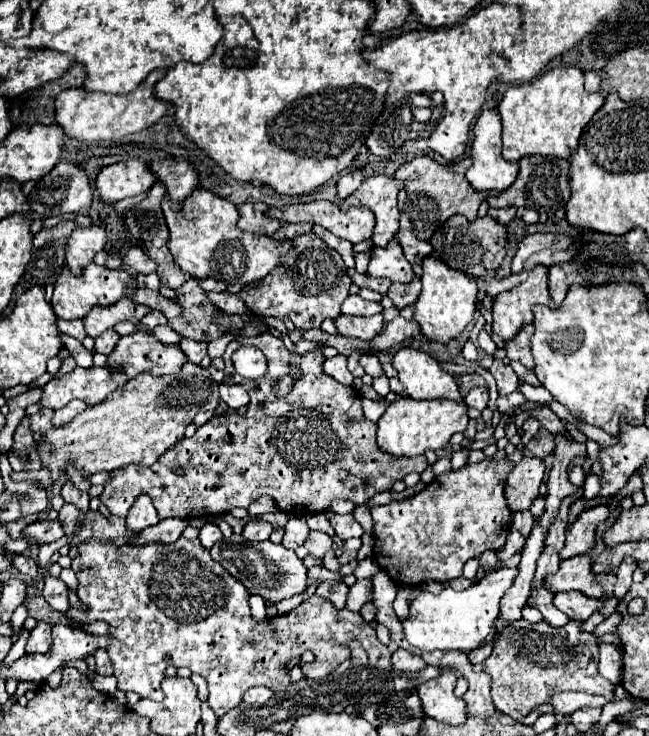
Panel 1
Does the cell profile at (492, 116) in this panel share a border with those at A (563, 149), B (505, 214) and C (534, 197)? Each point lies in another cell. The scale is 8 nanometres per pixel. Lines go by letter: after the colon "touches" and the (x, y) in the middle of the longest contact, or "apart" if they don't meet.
A: touches (501, 138)
B: apart
C: touches (512, 182)

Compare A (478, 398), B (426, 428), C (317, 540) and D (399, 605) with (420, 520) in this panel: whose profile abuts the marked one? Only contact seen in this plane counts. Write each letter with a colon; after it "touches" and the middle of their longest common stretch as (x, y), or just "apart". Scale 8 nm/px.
A: apart
B: apart
C: apart
D: touches (410, 584)

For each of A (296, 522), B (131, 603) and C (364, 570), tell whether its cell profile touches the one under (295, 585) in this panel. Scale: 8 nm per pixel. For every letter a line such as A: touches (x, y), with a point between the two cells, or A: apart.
A: touches (286, 548)
B: touches (228, 572)
C: apart

